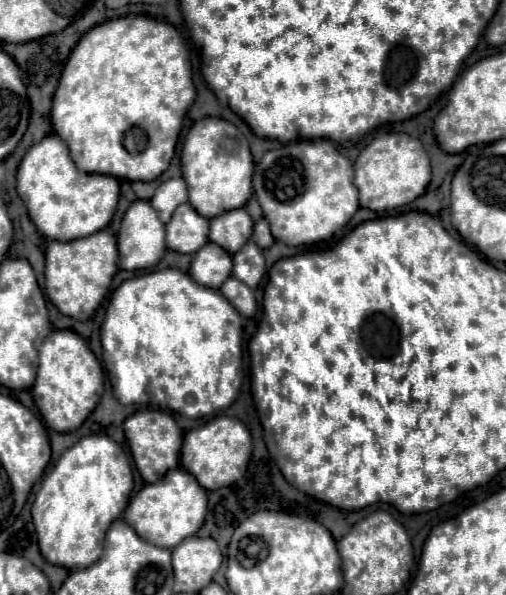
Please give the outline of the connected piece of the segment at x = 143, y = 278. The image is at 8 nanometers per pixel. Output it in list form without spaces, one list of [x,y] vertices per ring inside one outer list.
[[[179,269],[151,271],[151,273],[145,273],[145,275],[139,275],[135,279],[121,283],[109,301],[105,321],[101,325],[103,361],[107,363],[107,373],[109,373],[111,383],[113,383],[115,399],[123,405],[153,405],[153,407],[171,409],[171,411],[185,415],[189,419],[201,419],[201,417],[213,415],[219,409],[227,409],[235,401],[235,397],[241,389],[241,333],[243,333],[241,315],[227,303],[227,299],[223,299],[223,295],[217,289],[199,287],[187,273],[181,273]]]

